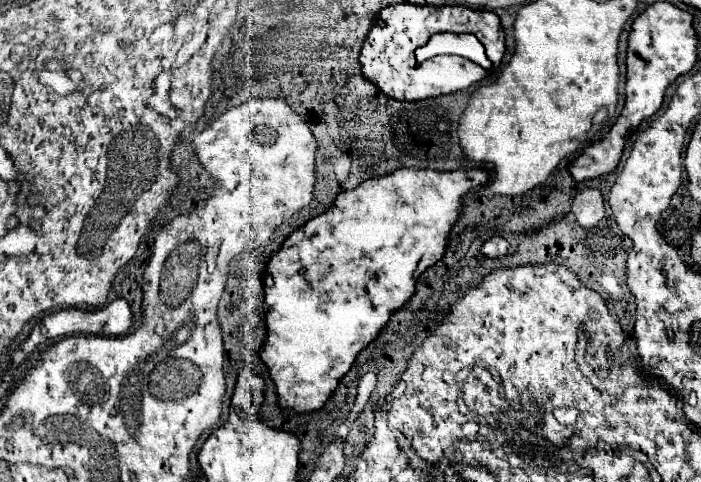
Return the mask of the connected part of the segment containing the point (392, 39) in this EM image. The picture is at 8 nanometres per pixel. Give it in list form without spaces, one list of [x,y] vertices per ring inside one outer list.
[[[390,4],[380,10],[372,30],[368,32],[362,50],[360,66],[362,76],[372,82],[378,90],[394,100],[426,100],[442,94],[452,94],[466,90],[468,86],[486,78],[486,70],[474,62],[454,55],[440,55],[426,60],[420,66],[416,64],[414,50],[428,42],[436,32],[470,32],[486,48],[488,58],[494,66],[500,64],[504,56],[504,32],[500,20],[494,12],[472,10],[466,6],[416,6],[416,4]]]

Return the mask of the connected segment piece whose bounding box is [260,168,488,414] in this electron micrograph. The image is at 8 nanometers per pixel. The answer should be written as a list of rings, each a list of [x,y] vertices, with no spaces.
[[[400,168],[400,172],[392,172],[392,176],[382,176],[380,180],[366,180],[362,184],[358,184],[354,190],[344,190],[338,194],[338,198],[334,200],[334,204],[320,216],[308,220],[304,226],[300,226],[296,232],[292,232],[282,248],[276,252],[276,256],[272,254],[270,262],[268,262],[268,270],[272,274],[274,286],[266,288],[264,292],[264,302],[266,302],[266,342],[260,350],[260,360],[264,362],[264,366],[268,368],[268,374],[276,386],[276,394],[278,394],[278,406],[280,408],[288,408],[294,410],[298,414],[302,412],[314,412],[318,408],[324,406],[324,402],[332,396],[332,392],[336,390],[336,386],[340,384],[342,376],[352,368],[356,356],[360,350],[364,350],[378,334],[380,330],[388,324],[390,316],[400,310],[414,294],[414,286],[418,276],[428,270],[430,266],[434,266],[446,250],[446,242],[448,242],[448,234],[454,226],[454,222],[460,216],[462,210],[462,196],[476,186],[482,186],[488,180],[488,174],[484,170],[452,170],[452,172],[432,172],[432,170],[408,170],[408,168]]]

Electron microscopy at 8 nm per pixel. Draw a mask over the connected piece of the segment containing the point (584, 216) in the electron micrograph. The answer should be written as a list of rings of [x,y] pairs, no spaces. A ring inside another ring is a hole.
[[[584,188],[572,200],[572,212],[582,228],[592,228],[604,218],[604,198],[598,188]]]

